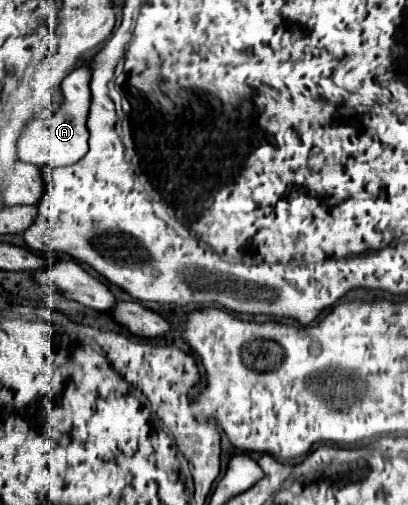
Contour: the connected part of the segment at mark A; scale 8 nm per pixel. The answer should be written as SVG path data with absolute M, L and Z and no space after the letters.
M91 59L85 61L83 65L79 65L77 69L73 69L69 73L69 77L63 79L63 83L61 83L63 103L59 105L57 111L45 109L27 123L27 127L23 129L23 133L17 141L19 161L27 161L37 167L59 167L59 165L73 165L79 159L83 159L83 155L87 155L87 151L89 151L87 113L89 113L89 103L91 103L89 63L91 63Z

